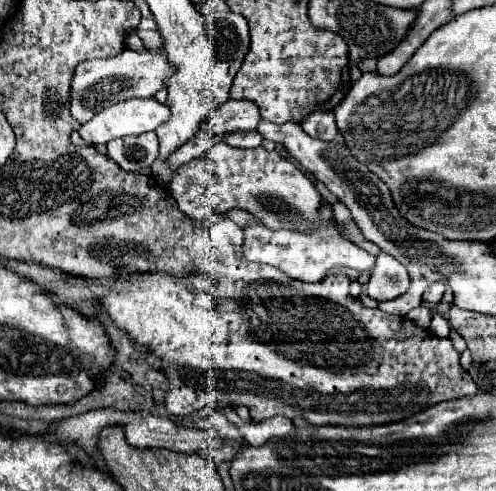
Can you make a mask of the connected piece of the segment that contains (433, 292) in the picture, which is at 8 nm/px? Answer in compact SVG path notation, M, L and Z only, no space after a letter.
M434 282L434 284L430 284L430 286L424 290L424 302L428 302L428 304L440 304L444 292L446 292L446 284Z

